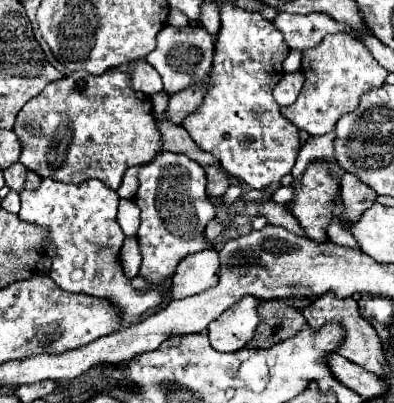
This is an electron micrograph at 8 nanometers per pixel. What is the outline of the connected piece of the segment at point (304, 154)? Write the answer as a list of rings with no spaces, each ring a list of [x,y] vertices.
[[[330,131],[328,135],[322,135],[322,137],[308,137],[304,141],[304,145],[300,147],[300,153],[298,153],[298,159],[296,159],[296,165],[292,169],[292,175],[294,179],[298,181],[300,175],[306,171],[306,165],[314,159],[324,159],[330,163],[330,171],[336,179],[340,179],[340,167],[334,163],[334,131]]]

